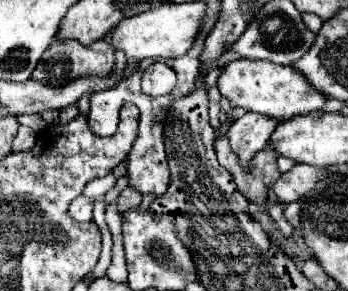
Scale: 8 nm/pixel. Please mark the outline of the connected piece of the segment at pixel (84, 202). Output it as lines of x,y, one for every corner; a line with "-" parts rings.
77,196
69,206
69,216
77,222
89,222
93,216
93,202
85,196

